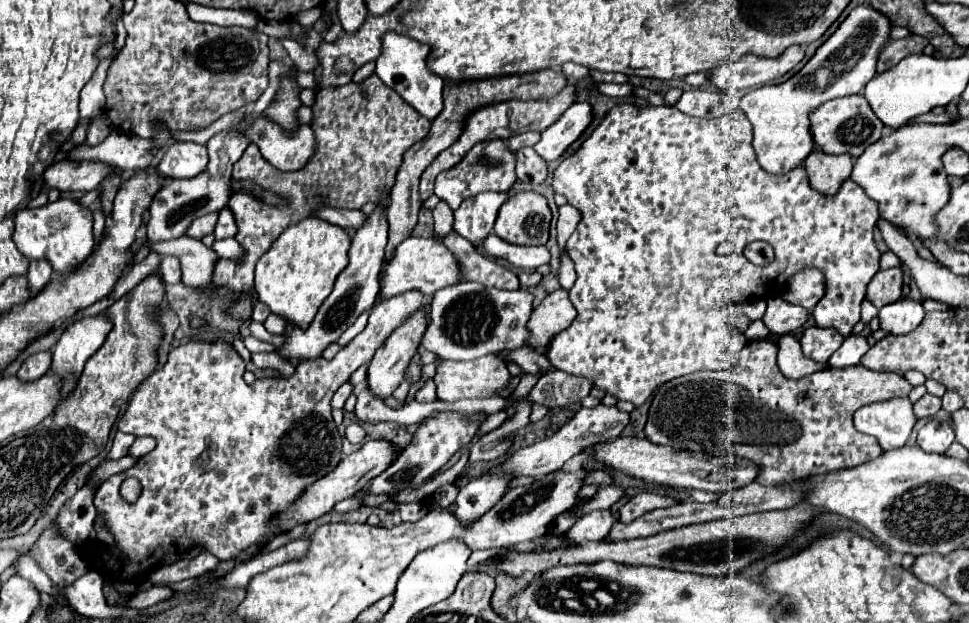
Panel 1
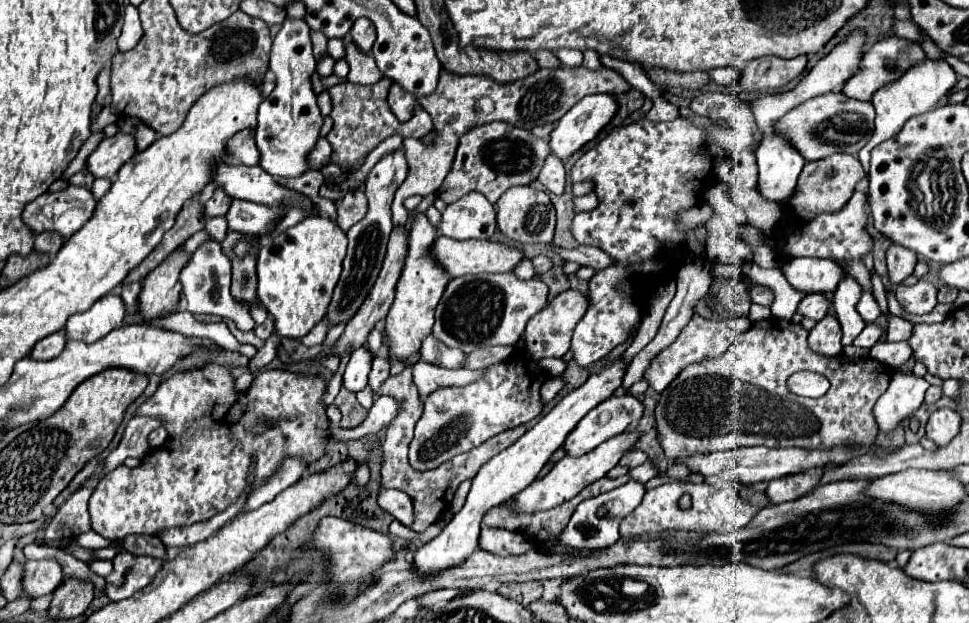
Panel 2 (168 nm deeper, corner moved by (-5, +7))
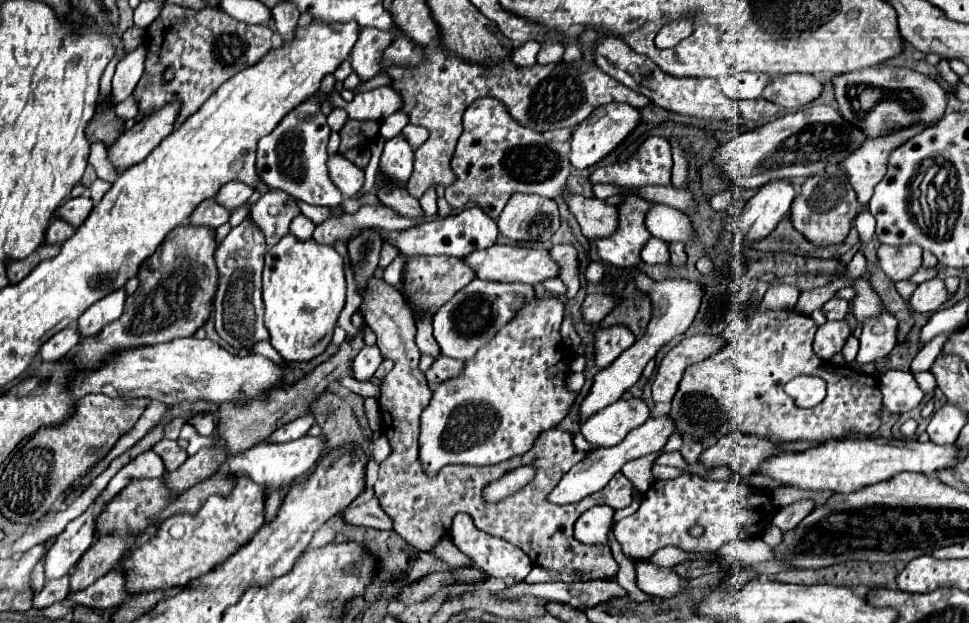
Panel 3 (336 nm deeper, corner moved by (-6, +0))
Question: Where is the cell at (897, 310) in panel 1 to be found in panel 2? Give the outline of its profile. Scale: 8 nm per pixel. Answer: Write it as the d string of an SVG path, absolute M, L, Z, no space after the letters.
M919 280L915 286L899 284L895 296L899 304L911 314L927 314L937 304L937 288L927 280Z

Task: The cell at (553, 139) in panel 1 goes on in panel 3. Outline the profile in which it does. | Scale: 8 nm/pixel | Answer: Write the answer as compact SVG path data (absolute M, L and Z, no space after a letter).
M610 103L592 111L588 119L584 119L578 127L572 129L570 137L570 163L574 169L586 169L598 163L604 155L608 155L640 121L638 109L626 103Z

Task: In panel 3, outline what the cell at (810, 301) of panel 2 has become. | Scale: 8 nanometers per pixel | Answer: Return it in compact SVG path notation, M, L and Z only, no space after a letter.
M832 297L828 303L824 303L824 305L822 305L822 311L824 311L824 315L826 315L826 319L828 319L828 321L844 319L844 315L848 313L848 301Z

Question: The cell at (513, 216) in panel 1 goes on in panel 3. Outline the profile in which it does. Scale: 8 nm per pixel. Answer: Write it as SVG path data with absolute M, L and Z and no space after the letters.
M512 195L498 217L500 233L522 243L546 243L558 227L556 201L540 195Z

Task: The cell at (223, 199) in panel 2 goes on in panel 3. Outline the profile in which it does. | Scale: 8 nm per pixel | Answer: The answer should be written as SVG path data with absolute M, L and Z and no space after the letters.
M232 181L228 185L224 185L218 195L216 195L216 201L224 207L224 209L238 209L242 205L246 205L246 201L250 199L250 195L254 193L254 189L250 185L244 185L244 183L238 183L238 181Z

